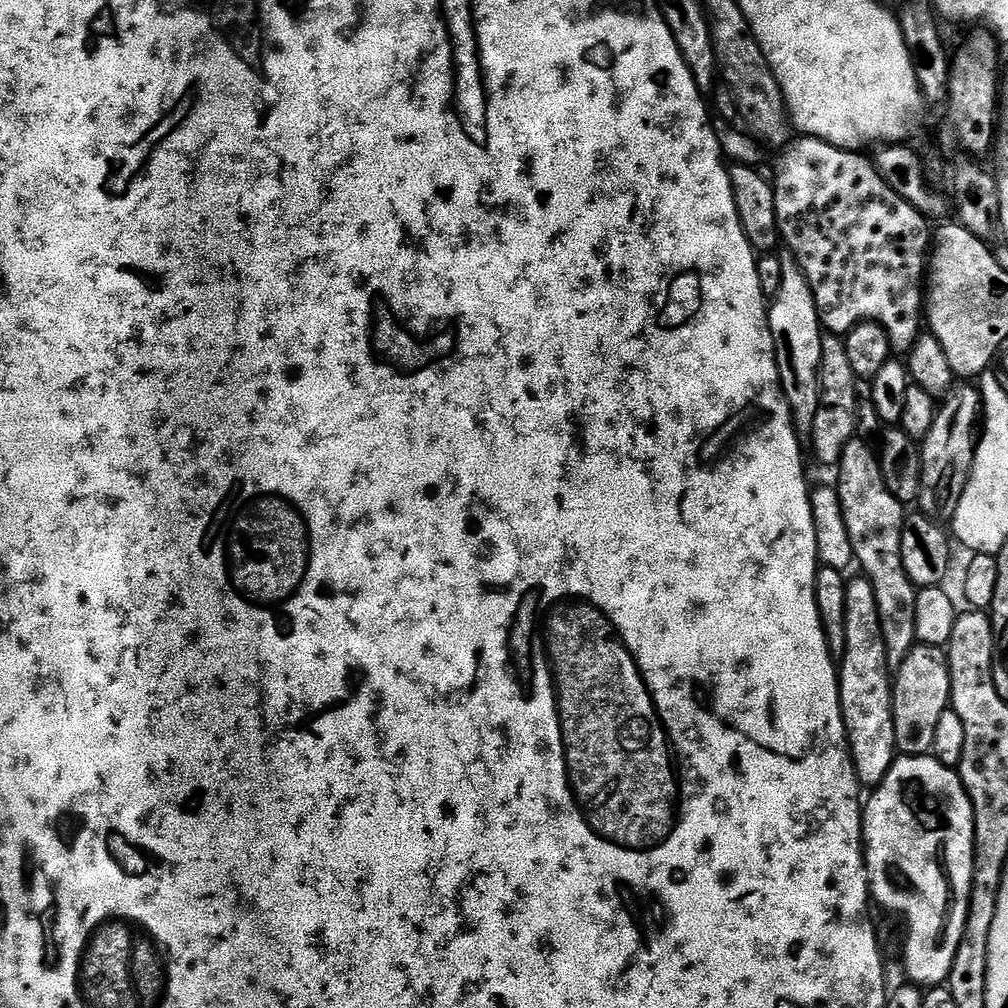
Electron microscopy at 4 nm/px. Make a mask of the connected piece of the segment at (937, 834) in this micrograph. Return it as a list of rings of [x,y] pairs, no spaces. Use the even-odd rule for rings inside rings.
[[[900,754],[895,757],[895,760],[889,765],[887,772],[882,777],[881,782],[876,787],[873,787],[867,794],[868,801],[865,799],[862,804],[862,855],[864,858],[864,867],[866,869],[866,887],[870,893],[871,899],[876,900],[888,912],[897,912],[904,919],[904,924],[908,927],[908,937],[904,940],[904,964],[908,967],[908,976],[912,982],[920,982],[924,976],[923,968],[927,966],[928,959],[938,952],[942,942],[934,942],[934,940],[942,940],[945,919],[949,910],[950,893],[948,884],[948,873],[945,871],[945,848],[950,844],[948,839],[948,820],[947,816],[951,814],[952,808],[969,807],[968,796],[963,790],[957,775],[951,767],[944,765],[942,762],[931,756],[915,756]]]

